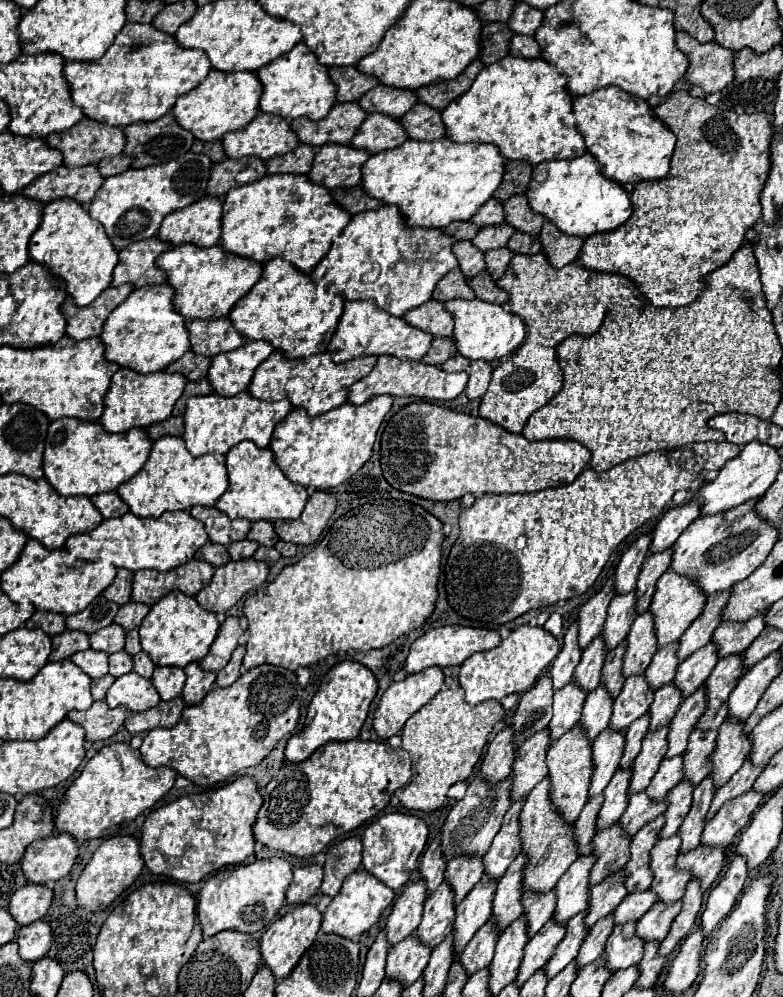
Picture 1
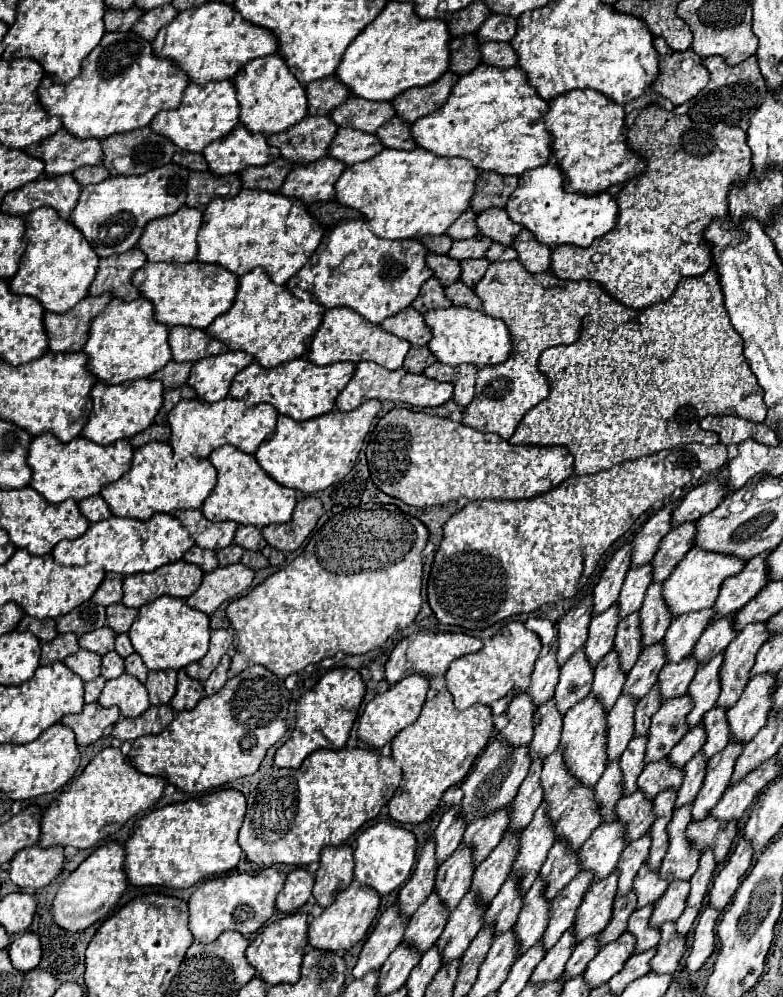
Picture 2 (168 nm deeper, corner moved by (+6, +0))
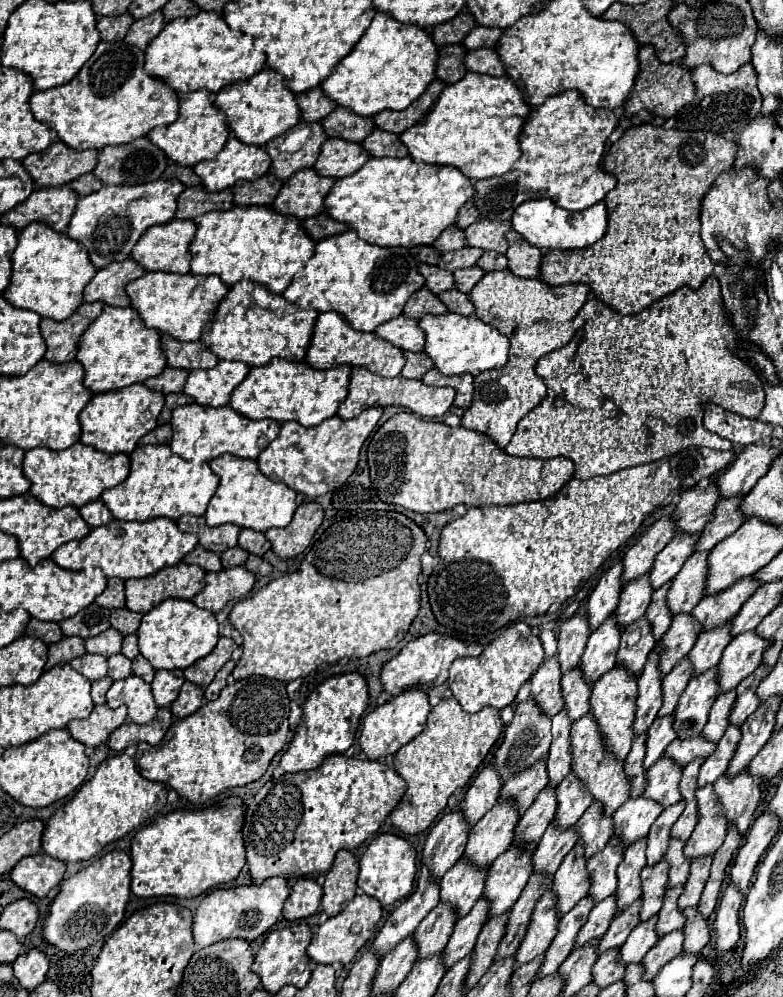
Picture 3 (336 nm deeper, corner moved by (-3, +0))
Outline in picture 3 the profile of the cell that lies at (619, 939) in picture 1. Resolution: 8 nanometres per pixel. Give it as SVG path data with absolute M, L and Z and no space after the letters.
M682 886L678 888L670 888L664 896L664 904L660 908L660 912L656 914L658 916L658 922L656 922L656 934L658 936L666 936L678 928L684 926L684 914L682 910L676 906L676 900L678 896L682 894Z

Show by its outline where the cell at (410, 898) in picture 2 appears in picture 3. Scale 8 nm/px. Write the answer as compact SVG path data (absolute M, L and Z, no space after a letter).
M462 812L444 814L442 820L430 830L424 850L422 864L428 866L436 882L460 860L468 840L468 826L464 824Z

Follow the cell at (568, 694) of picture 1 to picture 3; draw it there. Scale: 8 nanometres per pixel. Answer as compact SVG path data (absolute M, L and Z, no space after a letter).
M610 616L598 630L590 634L586 650L578 664L578 670L582 672L582 678L588 684L594 684L602 674L614 668L618 642L620 642L620 630L616 626L614 616Z

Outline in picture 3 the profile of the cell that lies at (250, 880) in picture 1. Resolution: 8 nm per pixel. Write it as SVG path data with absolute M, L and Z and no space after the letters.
M282 876L268 878L262 884L228 886L228 888L216 888L208 892L194 914L192 932L194 932L196 944L200 948L206 948L210 944L216 944L228 938L244 938L250 942L256 940L258 936L266 934L276 924L288 894L290 894L288 882Z

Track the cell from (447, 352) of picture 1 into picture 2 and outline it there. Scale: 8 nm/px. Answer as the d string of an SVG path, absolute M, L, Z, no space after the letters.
M421 346L421 348L409 348L407 356L405 356L405 362L403 362L403 368L407 372L413 372L413 374L421 374L429 364L433 364L433 356L429 352L427 346Z

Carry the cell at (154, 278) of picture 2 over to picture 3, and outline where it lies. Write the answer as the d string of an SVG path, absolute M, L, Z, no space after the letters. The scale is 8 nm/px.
M146 272L142 278L138 278L126 286L132 306L138 308L138 314L148 328L154 328L162 334L170 334L170 336L174 336L178 340L186 340L186 342L198 340L202 336L206 324L210 324L214 320L218 304L224 300L228 290L230 290L230 286L222 284L222 280L218 276L194 276L194 274L182 276L182 274L172 274L172 272Z

